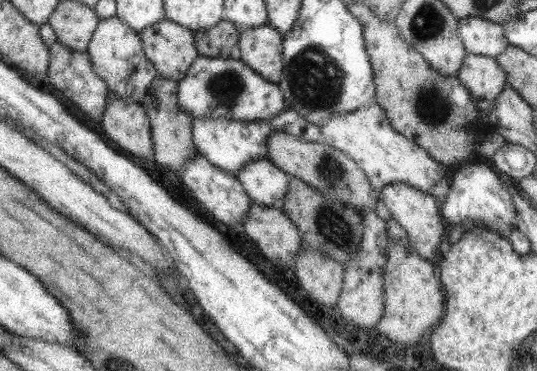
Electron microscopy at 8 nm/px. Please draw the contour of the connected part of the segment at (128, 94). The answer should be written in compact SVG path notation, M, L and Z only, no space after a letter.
M117 17L100 21L88 45L87 54L92 69L106 83L109 92L117 94L124 102L142 104L150 83L159 76L154 64L148 61L144 53L140 35Z

